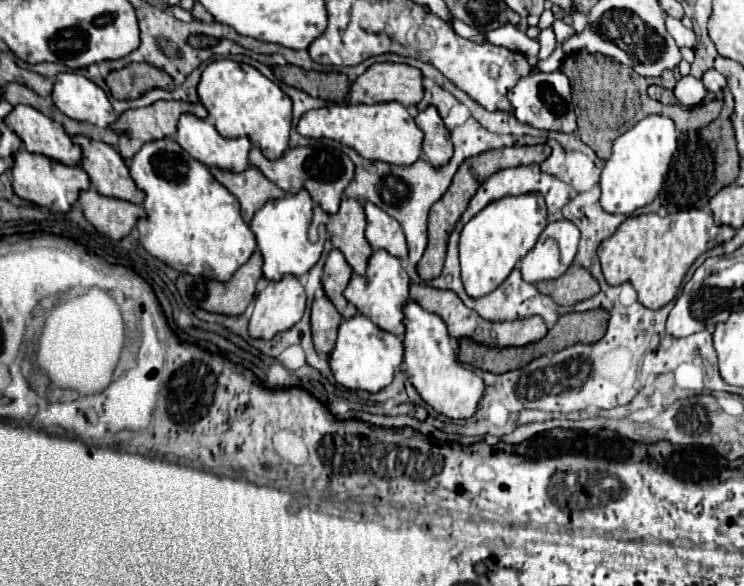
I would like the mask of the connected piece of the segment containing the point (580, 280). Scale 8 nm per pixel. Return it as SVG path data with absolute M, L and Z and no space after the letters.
M572 265L562 277L540 281L536 287L540 293L550 295L558 305L576 305L600 291L598 281L590 275L588 269L582 269L580 265Z

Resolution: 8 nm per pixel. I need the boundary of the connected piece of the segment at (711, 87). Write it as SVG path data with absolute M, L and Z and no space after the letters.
M716 69L704 71L702 77L700 77L700 81L702 81L704 89L708 89L708 91L712 91L712 93L720 93L720 89L726 87L726 79L724 79Z

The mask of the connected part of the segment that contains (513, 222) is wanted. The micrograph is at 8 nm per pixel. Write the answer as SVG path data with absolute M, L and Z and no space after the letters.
M540 193L502 197L474 215L460 235L460 263L466 293L474 299L492 293L510 275L514 265L536 245L546 223L548 211Z

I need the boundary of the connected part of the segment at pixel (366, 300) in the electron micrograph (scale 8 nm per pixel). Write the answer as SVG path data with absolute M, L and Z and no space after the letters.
M378 249L372 253L370 261L368 261L368 271L366 275L352 275L348 287L344 289L344 297L362 313L366 315L374 325L378 325L380 329L394 333L394 335L404 335L404 313L402 307L408 301L408 285L410 285L410 277L408 273L402 269L400 259L386 253L384 249Z

